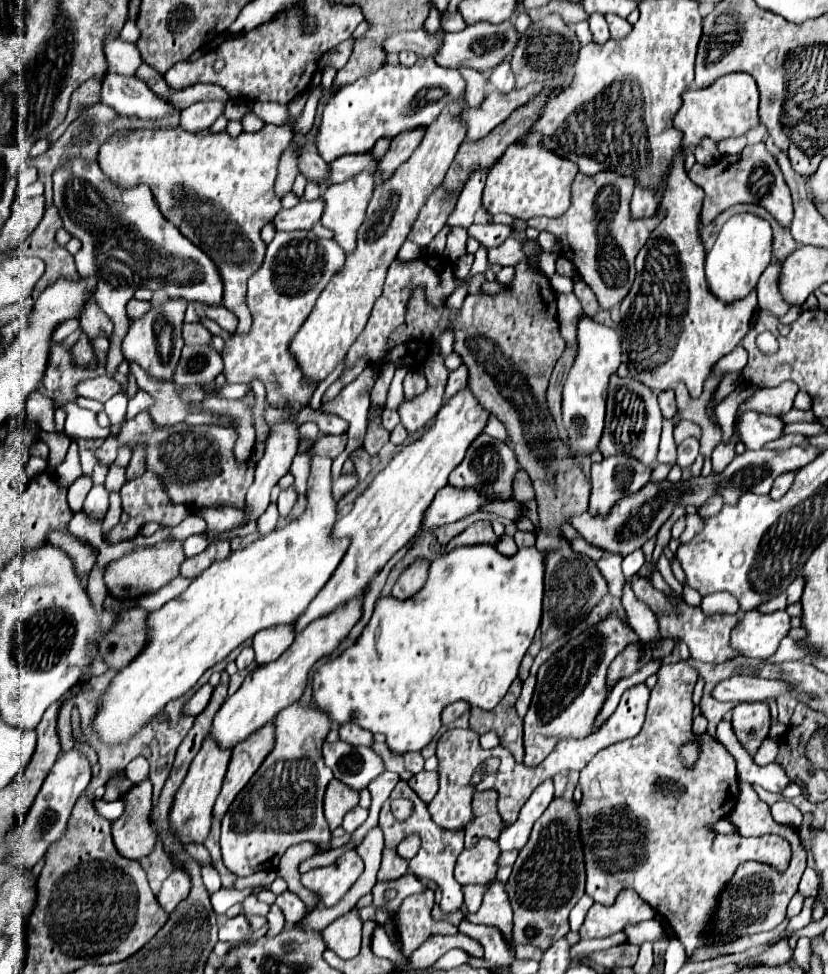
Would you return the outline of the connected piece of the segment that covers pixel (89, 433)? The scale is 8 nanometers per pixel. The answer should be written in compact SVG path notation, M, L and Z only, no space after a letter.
M68 403L66 407L66 435L74 435L80 439L106 439L110 436L110 427L102 428L96 421L96 413L80 409L76 403Z

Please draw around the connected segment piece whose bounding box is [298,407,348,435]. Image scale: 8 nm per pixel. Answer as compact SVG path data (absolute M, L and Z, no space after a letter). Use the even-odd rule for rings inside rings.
M306 407L306 411L302 411L302 415L298 415L298 423L306 423L306 421L316 421L320 427L322 435L344 435L348 431L348 423L336 415L326 415L320 409L314 411L310 407Z

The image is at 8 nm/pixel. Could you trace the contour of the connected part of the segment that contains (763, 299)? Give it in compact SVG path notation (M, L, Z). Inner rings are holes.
M770 263L766 267L766 271L762 273L758 285L756 285L756 293L758 293L758 307L760 309L770 309L776 317L786 315L788 309L792 307L790 303L784 301L782 293L780 293L780 269L782 263Z

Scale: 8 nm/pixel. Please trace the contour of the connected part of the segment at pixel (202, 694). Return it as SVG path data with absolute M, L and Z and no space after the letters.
M210 683L202 685L202 687L194 693L194 697L186 701L182 713L184 713L186 717L198 717L198 715L206 709L206 705L208 705L208 701L210 701L210 695L212 695L212 689L214 689L214 687L212 687Z

